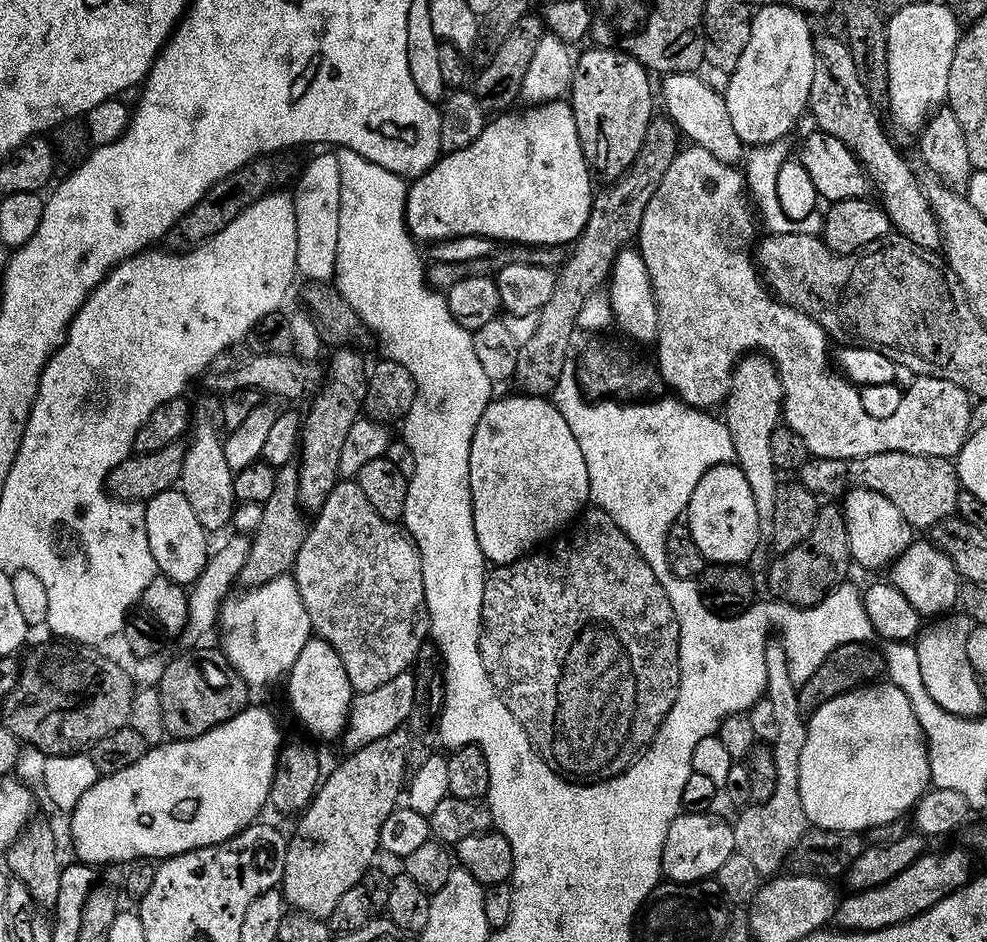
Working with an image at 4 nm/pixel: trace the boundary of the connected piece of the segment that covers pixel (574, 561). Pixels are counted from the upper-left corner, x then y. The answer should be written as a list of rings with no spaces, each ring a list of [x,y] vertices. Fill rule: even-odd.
[[[588,510],[579,517],[579,524],[580,529],[577,532],[569,531],[548,546],[553,548],[545,547],[518,562],[497,567],[493,571],[496,573],[487,577],[484,586],[484,625],[480,631],[480,649],[482,662],[486,662],[486,670],[494,686],[508,701],[508,707],[512,709],[516,721],[523,726],[525,734],[532,739],[536,753],[556,773],[565,778],[575,778],[580,782],[603,782],[615,780],[644,755],[658,730],[674,710],[676,700],[680,696],[680,622],[674,614],[674,606],[663,583],[656,577],[652,567],[644,561],[644,555],[637,550],[634,542],[630,542],[628,535],[618,526],[618,522],[610,518],[610,514]]]

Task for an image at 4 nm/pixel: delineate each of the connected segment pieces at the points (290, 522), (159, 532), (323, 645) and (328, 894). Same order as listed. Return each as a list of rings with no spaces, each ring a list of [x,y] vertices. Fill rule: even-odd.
[[[291,462],[277,471],[274,494],[271,495],[270,502],[263,504],[262,526],[258,526],[258,530],[251,537],[250,558],[244,567],[248,588],[261,588],[274,582],[274,578],[289,575],[293,571],[296,559],[299,556],[301,559],[305,551],[310,524],[309,521],[304,521],[306,513],[304,507],[300,505],[299,481],[300,469],[295,463]]]
[[[163,492],[147,501],[146,534],[150,538],[150,550],[154,554],[157,569],[174,582],[185,586],[195,585],[210,559],[210,532],[202,526],[202,522],[198,522],[194,509],[190,507],[190,502],[186,502],[183,492]]]
[[[309,640],[306,650],[298,654],[298,662],[288,673],[287,684],[288,700],[292,703],[297,718],[304,723],[305,730],[320,740],[339,741],[348,729],[354,693],[346,674],[346,666],[342,666],[342,658],[338,658],[338,650],[334,650],[334,646],[330,646],[325,640]]]
[[[403,727],[394,734],[386,734],[386,738],[378,738],[378,742],[370,742],[364,748],[359,748],[347,757],[349,760],[342,761],[329,776],[327,773],[319,792],[312,799],[312,805],[299,817],[296,840],[294,836],[288,842],[282,891],[289,909],[313,916],[315,920],[331,921],[334,906],[342,902],[348,891],[365,883],[364,875],[367,874],[376,852],[381,851],[382,826],[386,826],[386,818],[390,818],[390,814],[401,803],[406,777],[410,772],[408,760],[410,761],[411,747],[412,737],[408,735],[407,727]]]

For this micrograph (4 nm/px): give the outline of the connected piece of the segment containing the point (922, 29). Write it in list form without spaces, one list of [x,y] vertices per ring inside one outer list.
[[[947,3],[924,4],[901,8],[888,21],[888,65],[890,66],[890,90],[887,105],[892,108],[896,124],[904,132],[923,133],[930,117],[945,107],[950,90],[950,70],[954,66],[954,54],[960,45],[962,25]]]

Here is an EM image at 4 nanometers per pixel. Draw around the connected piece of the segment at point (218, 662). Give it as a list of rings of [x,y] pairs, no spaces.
[[[200,648],[178,657],[158,681],[162,718],[166,718],[166,730],[173,741],[204,736],[250,707],[248,683],[234,670],[223,651],[213,648]]]

